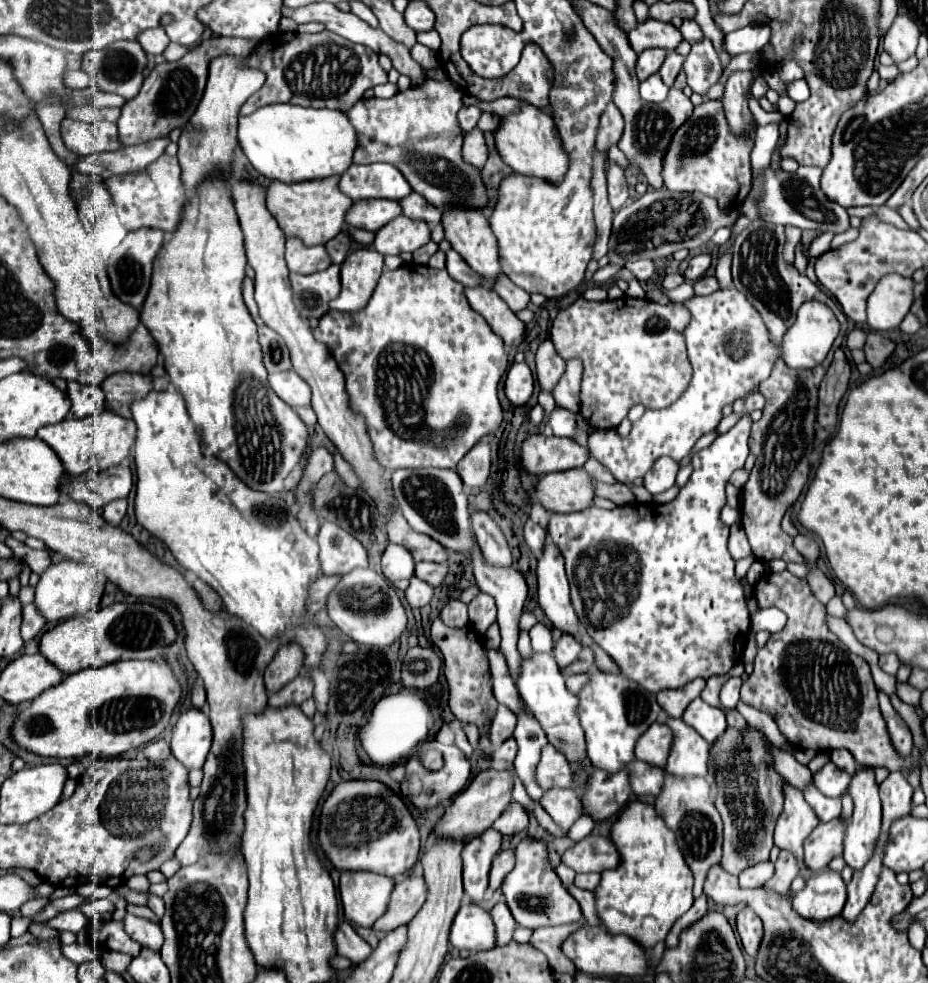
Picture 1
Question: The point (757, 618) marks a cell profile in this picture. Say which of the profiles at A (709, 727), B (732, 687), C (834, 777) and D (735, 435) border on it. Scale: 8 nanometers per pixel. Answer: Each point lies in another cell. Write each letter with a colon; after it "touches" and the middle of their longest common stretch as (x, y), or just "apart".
A: apart
B: apart
C: apart
D: touches (749, 623)

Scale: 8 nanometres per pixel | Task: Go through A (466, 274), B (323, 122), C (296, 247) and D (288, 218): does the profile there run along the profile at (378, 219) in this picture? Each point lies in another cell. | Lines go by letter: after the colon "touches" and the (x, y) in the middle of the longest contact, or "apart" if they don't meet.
A: apart
B: apart
C: apart
D: touches (346, 214)

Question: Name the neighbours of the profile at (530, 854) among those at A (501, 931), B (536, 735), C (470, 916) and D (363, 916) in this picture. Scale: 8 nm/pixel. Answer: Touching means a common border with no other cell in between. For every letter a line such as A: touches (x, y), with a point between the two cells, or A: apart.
A: touches (509, 910)
B: apart
C: apart
D: apart

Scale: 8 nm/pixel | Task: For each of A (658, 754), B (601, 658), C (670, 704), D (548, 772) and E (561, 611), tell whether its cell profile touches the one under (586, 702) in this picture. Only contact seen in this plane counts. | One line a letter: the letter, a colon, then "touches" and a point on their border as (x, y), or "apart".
A: touches (641, 736)
B: touches (606, 671)
C: touches (658, 704)
D: apart
E: apart

